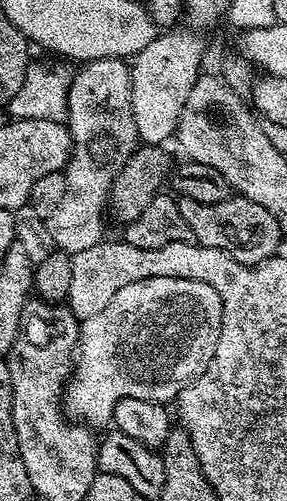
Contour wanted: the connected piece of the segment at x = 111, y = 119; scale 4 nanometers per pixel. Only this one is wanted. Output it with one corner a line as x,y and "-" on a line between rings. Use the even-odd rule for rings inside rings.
123,59
118,60
90,60
81,63
75,69
72,77
72,85
68,92
68,110
66,125
69,134
72,136
72,153
68,160
68,164
63,169
64,177
66,178
66,194
62,198
61,204
54,209
54,214
50,214
46,219
48,222
48,229
50,230
50,238
54,238
57,249
61,252
67,252
69,256
73,257
82,250
90,250
90,246
101,243
105,239
104,236
104,216
106,220
106,209
109,207
108,195
112,193
112,183
117,174
122,170
122,166
130,158
130,154
136,151
138,147
138,137
136,134
136,127
134,126
134,114
132,113
132,74
129,65

